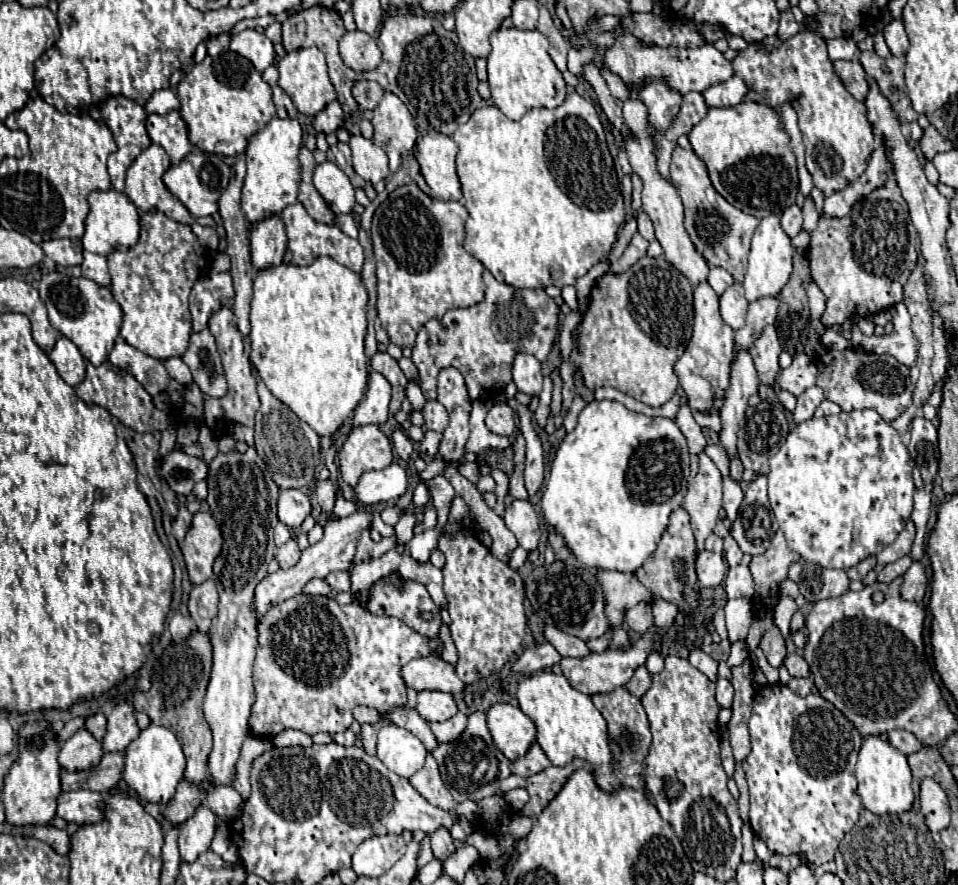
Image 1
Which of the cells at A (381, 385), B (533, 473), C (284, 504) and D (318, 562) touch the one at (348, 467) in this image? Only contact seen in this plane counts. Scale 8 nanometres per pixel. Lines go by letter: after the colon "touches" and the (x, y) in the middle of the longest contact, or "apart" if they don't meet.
A: touches (368, 424)
B: apart
C: apart
D: apart

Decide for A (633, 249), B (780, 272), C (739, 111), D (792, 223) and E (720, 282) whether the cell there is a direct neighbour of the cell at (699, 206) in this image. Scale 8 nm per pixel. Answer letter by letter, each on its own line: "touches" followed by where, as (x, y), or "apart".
A: apart
B: touches (749, 250)
C: touches (717, 191)
D: apart
E: touches (726, 270)

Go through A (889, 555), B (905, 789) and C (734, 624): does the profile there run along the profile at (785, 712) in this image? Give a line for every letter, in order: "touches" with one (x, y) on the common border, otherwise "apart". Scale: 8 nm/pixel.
A: apart
B: touches (855, 776)
C: apart

